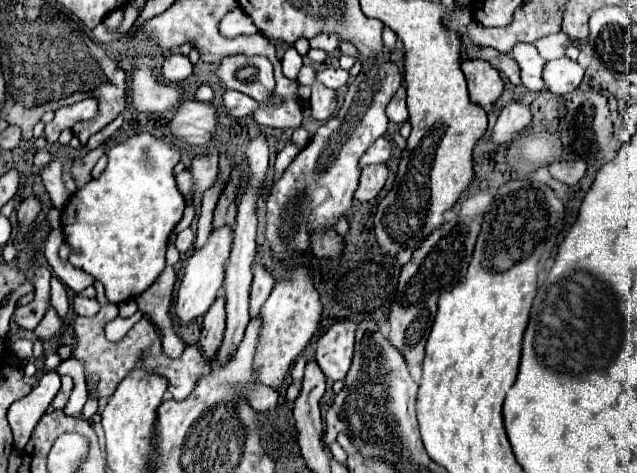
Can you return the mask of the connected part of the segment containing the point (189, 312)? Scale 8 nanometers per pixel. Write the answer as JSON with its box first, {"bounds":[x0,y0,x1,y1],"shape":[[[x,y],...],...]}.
{"bounds":[176,229,232,323],"shape":[[[214,229],[206,241],[206,245],[202,249],[196,249],[192,253],[192,257],[186,261],[186,269],[184,269],[184,277],[180,281],[180,289],[178,289],[178,299],[176,299],[176,315],[180,319],[180,323],[188,323],[200,315],[204,315],[210,305],[214,303],[214,299],[218,297],[218,291],[222,287],[224,281],[224,265],[228,261],[230,249],[232,249],[232,229]]]}

